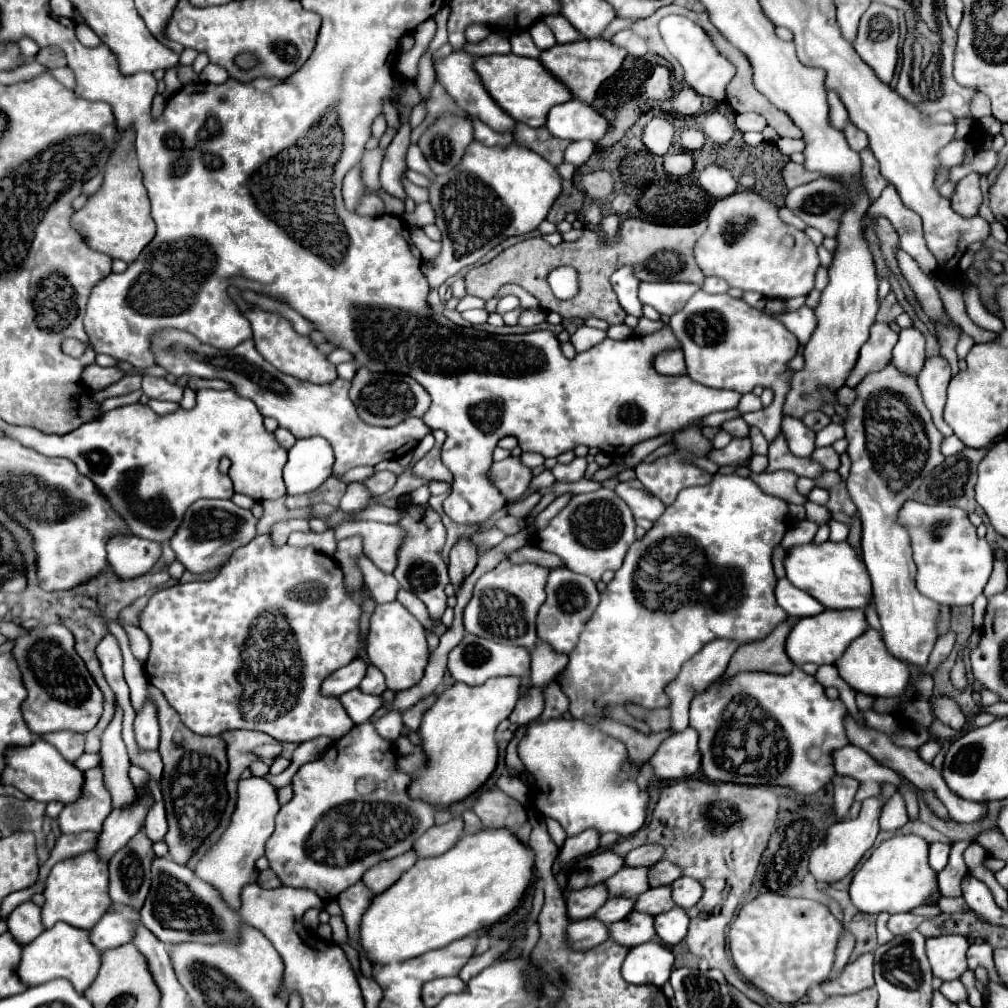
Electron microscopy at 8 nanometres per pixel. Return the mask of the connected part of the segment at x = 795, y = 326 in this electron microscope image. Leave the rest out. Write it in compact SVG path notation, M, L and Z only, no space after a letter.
M801 307L801 309L797 309L797 311L789 311L789 313L771 313L771 311L767 311L767 309L763 309L763 311L765 311L767 315L779 319L779 321L783 321L783 325L785 325L791 333L797 335L797 339L799 339L801 345L805 345L805 343L809 341L811 333L813 333L815 327L817 327L815 313L813 313L809 307Z

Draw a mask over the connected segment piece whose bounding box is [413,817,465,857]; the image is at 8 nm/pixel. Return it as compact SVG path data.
M453 817L451 821L431 827L431 831L427 831L427 835L423 835L423 839L419 839L419 843L415 843L415 851L419 857L435 857L441 855L445 851L449 851L465 833L465 823L463 817Z

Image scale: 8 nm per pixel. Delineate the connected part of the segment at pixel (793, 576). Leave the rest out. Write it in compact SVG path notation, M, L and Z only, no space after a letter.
M847 541L795 545L787 551L783 563L787 565L787 579L795 587L807 591L825 609L865 609L865 605L871 601L869 573Z

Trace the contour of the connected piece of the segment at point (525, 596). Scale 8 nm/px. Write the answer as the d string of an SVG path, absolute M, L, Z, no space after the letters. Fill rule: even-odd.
M511 561L499 563L493 571L485 573L477 581L473 597L463 611L465 631L477 637L495 639L497 643L503 645L531 649L537 643L535 617L539 613L539 607L545 603L547 575L549 569L533 563L521 563L521 565L515 565Z

